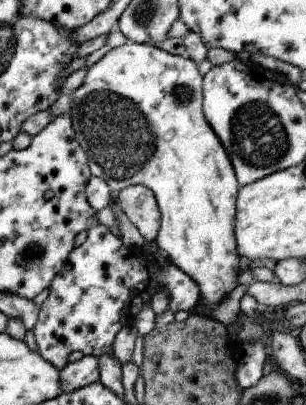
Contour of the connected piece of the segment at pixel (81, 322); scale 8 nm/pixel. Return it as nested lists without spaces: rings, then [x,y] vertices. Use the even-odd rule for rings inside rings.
[[[96,222],[87,229],[84,243],[73,247],[63,261],[62,269],[56,274],[49,285],[50,293],[39,307],[36,325],[32,331],[36,345],[42,357],[45,357],[54,367],[62,369],[69,361],[68,355],[74,351],[82,351],[84,356],[113,353],[113,343],[116,335],[124,326],[134,327],[135,317],[143,305],[150,304],[156,293],[166,290],[169,297],[169,309],[192,312],[199,303],[199,287],[179,267],[170,261],[159,266],[156,259],[144,253],[136,246],[126,246],[121,238],[111,233],[109,227]]]

